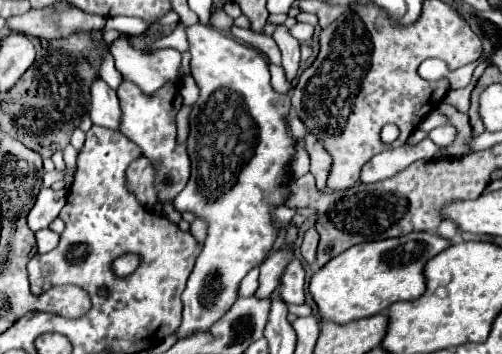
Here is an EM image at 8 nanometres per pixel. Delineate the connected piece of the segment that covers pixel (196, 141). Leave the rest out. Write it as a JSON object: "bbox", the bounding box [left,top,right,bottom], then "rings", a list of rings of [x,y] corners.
{"bbox":[174,22,294,338],"rings":[[[200,22],[190,26],[186,34],[192,54],[192,76],[200,86],[200,98],[190,114],[188,156],[192,160],[192,176],[186,188],[176,196],[174,206],[178,212],[188,210],[196,216],[202,216],[208,222],[208,238],[182,294],[184,314],[178,328],[178,338],[184,338],[194,330],[206,330],[212,326],[212,322],[222,318],[238,298],[240,280],[252,268],[262,264],[266,252],[276,240],[270,208],[282,204],[288,194],[288,162],[294,154],[294,138],[290,136],[288,124],[284,120],[290,112],[290,98],[288,94],[278,94],[272,90],[268,60],[254,48],[232,40],[232,36],[224,36],[218,30],[206,28]]]}

